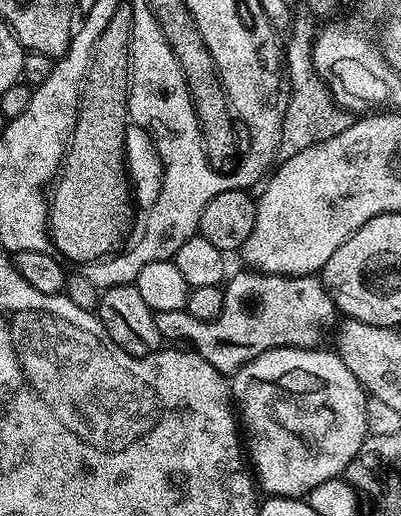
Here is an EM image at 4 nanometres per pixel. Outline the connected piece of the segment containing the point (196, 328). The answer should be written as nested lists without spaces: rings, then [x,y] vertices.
[[[242,269],[239,275],[231,274],[224,290],[224,309],[218,319],[212,321],[196,321],[187,311],[172,309],[168,313],[156,311],[154,320],[156,329],[160,329],[163,340],[178,345],[183,339],[183,344],[189,345],[197,351],[204,361],[208,361],[221,371],[223,375],[233,376],[248,361],[260,357],[260,353],[268,353],[277,347],[308,347],[317,348],[322,339],[322,330],[330,323],[330,317],[336,313],[334,302],[330,300],[330,294],[322,286],[321,278],[313,275],[264,275],[257,271]]]

